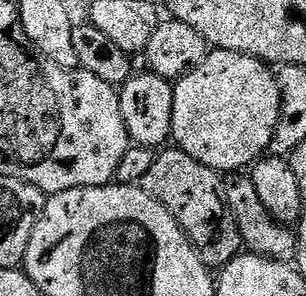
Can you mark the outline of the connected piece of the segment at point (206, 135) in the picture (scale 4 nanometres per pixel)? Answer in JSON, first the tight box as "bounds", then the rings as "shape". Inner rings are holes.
{"bounds":[171,49,280,175],"shape":[[[225,49],[209,52],[193,73],[187,73],[175,82],[172,94],[174,115],[171,140],[180,144],[179,152],[183,156],[193,157],[221,175],[236,175],[255,166],[273,148],[280,121],[280,83],[277,74],[263,61]]]}

